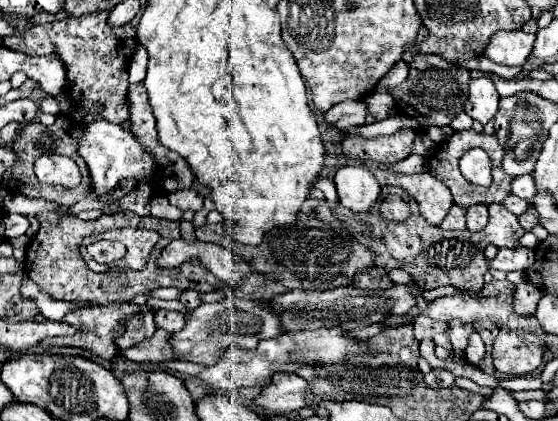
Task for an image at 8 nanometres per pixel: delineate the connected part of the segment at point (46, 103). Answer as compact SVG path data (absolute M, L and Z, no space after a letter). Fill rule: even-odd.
M47 96L47 98L43 98L43 102L39 104L39 112L47 112L47 114L53 114L53 116L59 116L59 114L61 114L61 106L59 106L59 102L57 102L55 98Z

